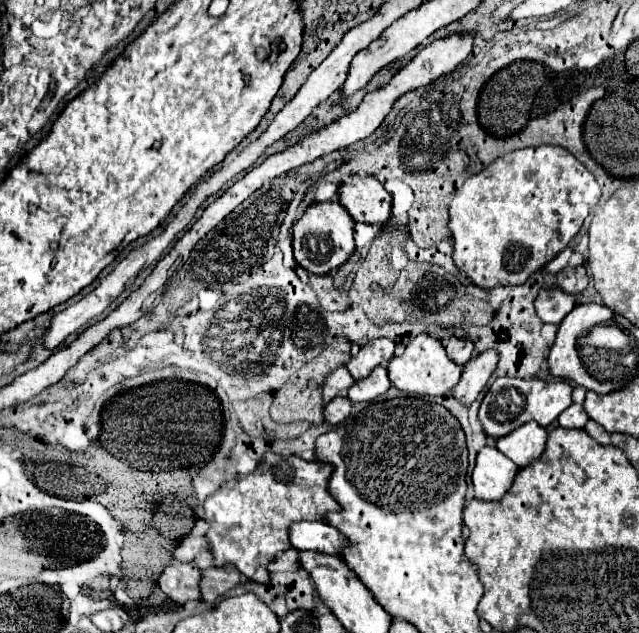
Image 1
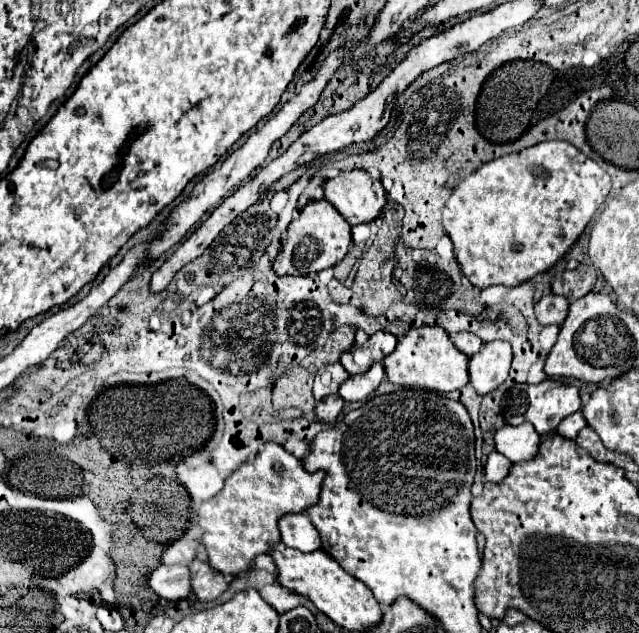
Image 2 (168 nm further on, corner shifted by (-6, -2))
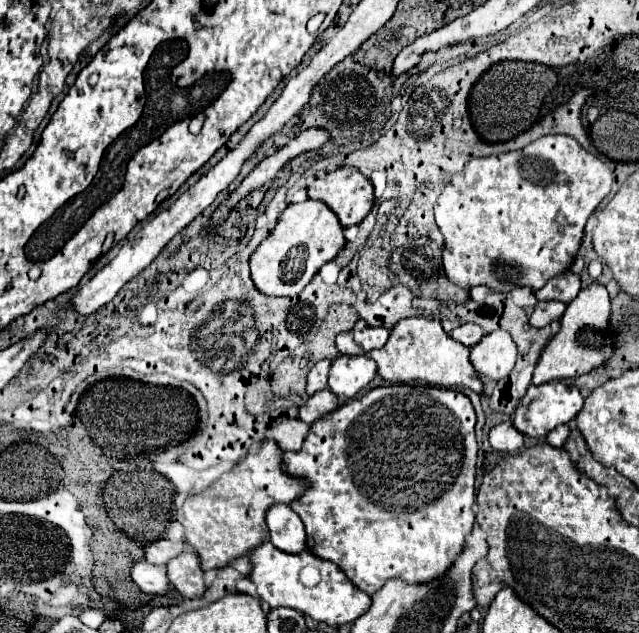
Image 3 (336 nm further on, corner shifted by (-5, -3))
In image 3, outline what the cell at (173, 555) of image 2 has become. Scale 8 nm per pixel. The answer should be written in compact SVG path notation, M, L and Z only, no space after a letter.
M161 538L145 548L145 558L151 564L167 564L171 558L175 558L175 554L181 554L183 548L183 542L171 542L167 538Z

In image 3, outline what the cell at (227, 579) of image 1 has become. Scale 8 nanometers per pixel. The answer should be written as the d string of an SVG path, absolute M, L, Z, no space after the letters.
M183 550L179 556L167 562L167 580L185 598L201 596L207 588L203 582L203 570L199 566L199 558L189 550Z

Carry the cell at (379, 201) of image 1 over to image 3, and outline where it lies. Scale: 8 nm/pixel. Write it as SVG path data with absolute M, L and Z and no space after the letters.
M351 166L337 168L325 174L325 178L317 178L307 188L307 196L327 204L337 214L343 228L359 224L369 214L375 200L371 182Z

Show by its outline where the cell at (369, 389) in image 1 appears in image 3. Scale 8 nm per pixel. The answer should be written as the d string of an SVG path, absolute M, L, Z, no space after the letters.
M339 354L329 368L329 390L337 396L355 398L361 390L369 386L375 374L377 364L369 356Z

